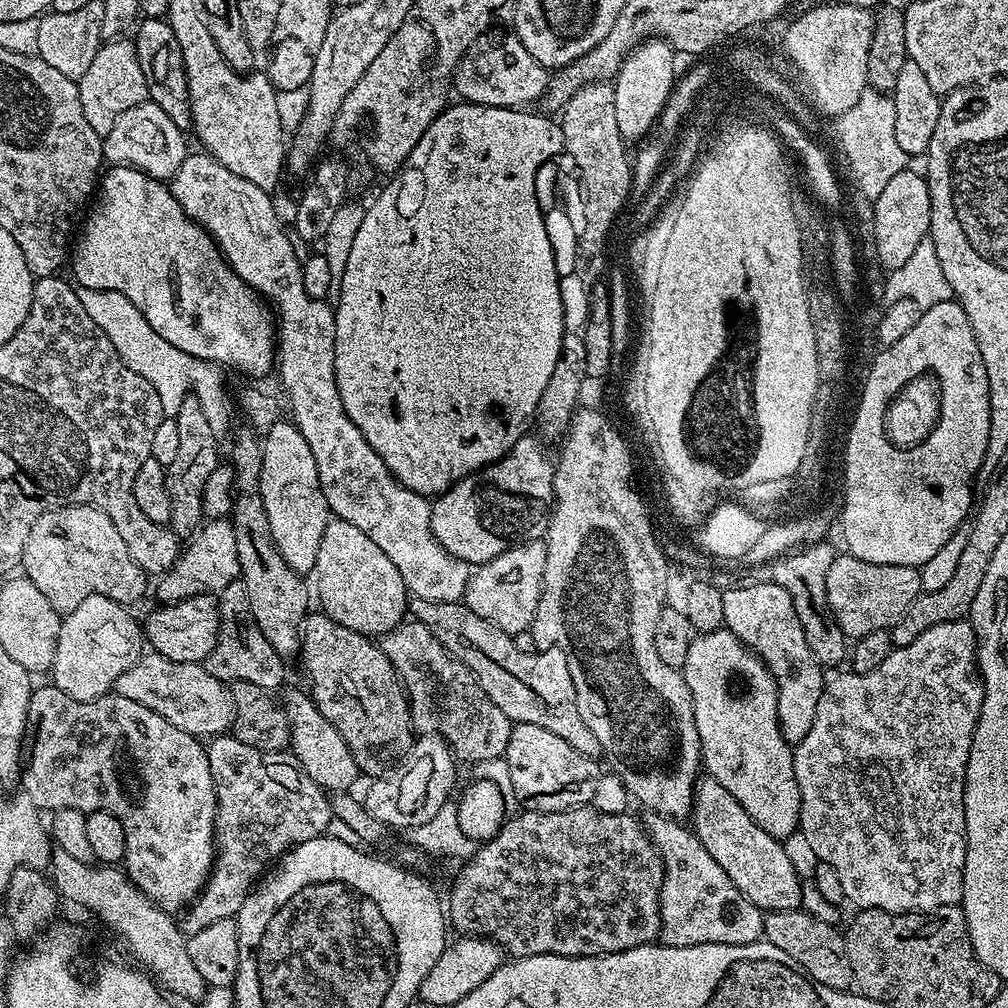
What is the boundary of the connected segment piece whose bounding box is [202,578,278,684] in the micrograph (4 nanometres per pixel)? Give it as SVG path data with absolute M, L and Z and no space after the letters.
M234 579L230 582L230 586L223 588L218 593L216 605L220 615L220 633L218 642L214 642L214 650L210 650L208 657L202 661L205 670L214 678L225 682L245 680L259 684L274 679L278 663L276 651L258 630L254 614L250 614L250 598L246 595L243 580Z

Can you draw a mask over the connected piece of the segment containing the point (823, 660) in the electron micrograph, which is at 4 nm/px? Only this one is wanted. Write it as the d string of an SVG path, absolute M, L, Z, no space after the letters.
M821 542L805 547L799 554L789 555L787 558L779 558L773 560L771 563L763 565L762 572L764 572L763 579L770 584L777 584L782 586L790 594L790 602L794 602L794 614L798 614L798 622L802 622L802 634L806 634L806 643L810 646L810 654L814 654L814 658L820 667L825 670L831 668L839 669L840 663L847 661L850 656L850 640L845 636L843 630L836 625L834 618L826 611L825 605L818 602L812 597L812 592L816 594L823 593L824 591L824 575L828 572L833 562L835 562L838 555L837 549L834 550L828 545L828 542Z

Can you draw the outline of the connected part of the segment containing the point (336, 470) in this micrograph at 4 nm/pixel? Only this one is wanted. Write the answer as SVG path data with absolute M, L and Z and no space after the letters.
M189 154L182 162L182 166L170 181L172 193L175 194L178 202L184 208L184 213L191 220L195 220L197 224L201 224L210 233L212 239L216 241L216 245L220 247L220 253L224 255L224 259L227 260L228 265L250 287L255 288L261 297L274 309L276 326L276 359L274 361L274 368L277 373L280 371L280 384L284 387L285 394L288 395L288 408L292 411L290 413L290 419L302 434L302 438L306 438L306 446L310 446L310 450L314 453L314 466L318 466L318 482L320 483L322 494L326 494L329 513L335 519L350 522L350 526L358 526L358 530L362 530L362 534L366 534L366 538L370 538L370 542L378 542L378 547L382 549L382 554L386 554L386 558L390 558L390 562L394 562L394 566L398 566L398 574L402 574L402 582L407 586L409 593L415 599L429 600L430 602L446 602L447 604L455 604L463 601L464 591L468 585L468 579L472 577L473 569L466 562L462 562L462 558L454 558L454 554L446 554L446 550L442 550L442 546L438 546L438 538L434 538L434 534L430 530L430 510L432 509L432 505L429 497L418 495L414 490L402 486L392 477L390 470L386 466L386 462L382 462L382 458L372 449L370 442L366 442L366 438L362 438L362 430L358 430L358 426L354 426L354 422L350 422L350 418L346 414L346 406L342 406L342 394L338 394L338 382L336 381L336 371L334 370L336 313L333 305L329 304L328 301L315 300L314 298L310 298L310 294L306 294L306 286L302 286L302 270L300 269L302 260L299 255L296 257L296 248L292 245L293 237L291 235L288 237L284 232L275 232L277 205L275 203L256 204L256 189L258 186L254 186L254 182L246 182L246 178L238 178L238 174L226 170L226 166L222 166L222 162L218 162L210 155L199 155Z

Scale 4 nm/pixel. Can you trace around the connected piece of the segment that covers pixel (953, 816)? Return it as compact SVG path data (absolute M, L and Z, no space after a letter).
M967 619L942 622L938 626L930 626L930 630L926 630L926 634L918 634L918 638L914 638L914 642L910 642L910 646L893 648L892 653L886 658L886 662L882 662L882 666L878 666L878 670L870 670L866 674L858 674L851 670L844 671L836 674L841 674L841 676L836 676L833 680L831 677L825 683L822 690L822 698L818 698L818 711L814 714L814 726L810 726L806 738L802 738L802 742L795 745L792 753L794 774L796 775L798 790L800 791L800 826L798 830L802 834L806 834L806 839L810 841L810 847L814 850L817 861L829 863L834 868L835 873L838 874L839 881L842 882L844 899L856 902L862 910L865 908L877 908L878 910L903 914L905 912L932 912L934 909L941 908L942 906L960 904L964 899L964 863L966 862L966 814L964 813L966 762L970 758L970 746L974 738L976 723L980 717L980 707L984 701L984 689L981 681L978 679L978 665L976 663L976 631L973 630L971 623Z

